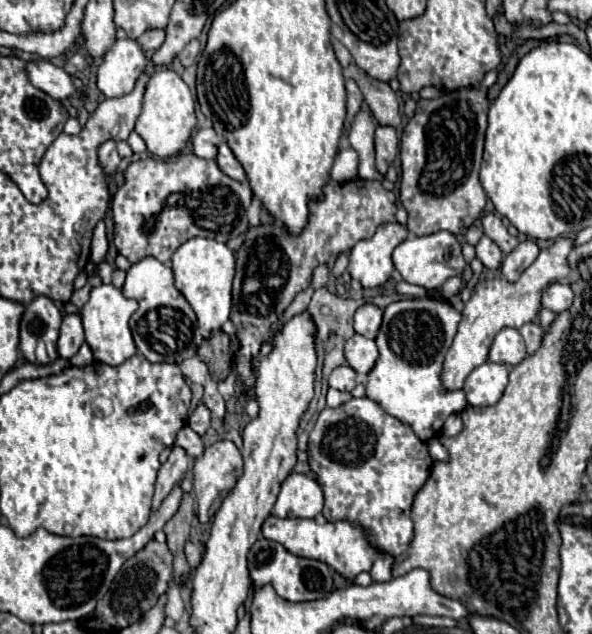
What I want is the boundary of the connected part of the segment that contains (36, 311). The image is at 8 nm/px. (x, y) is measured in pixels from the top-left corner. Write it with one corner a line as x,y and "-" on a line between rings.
39,295
29,305
25,305
25,311
21,317
21,351
27,361
35,363
37,339
45,341
51,361
55,361
59,357
57,349
55,349
55,341
59,335
61,319
63,319
61,311
45,295

